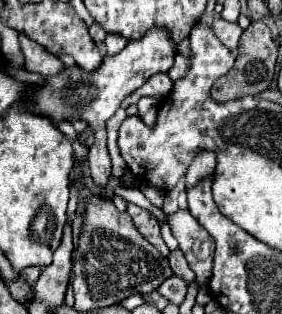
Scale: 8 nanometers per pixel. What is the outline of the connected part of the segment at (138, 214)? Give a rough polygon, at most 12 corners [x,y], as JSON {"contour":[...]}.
{"contour":[[135,204],[127,206],[135,226],[163,256],[169,248],[161,238],[157,218]]}

